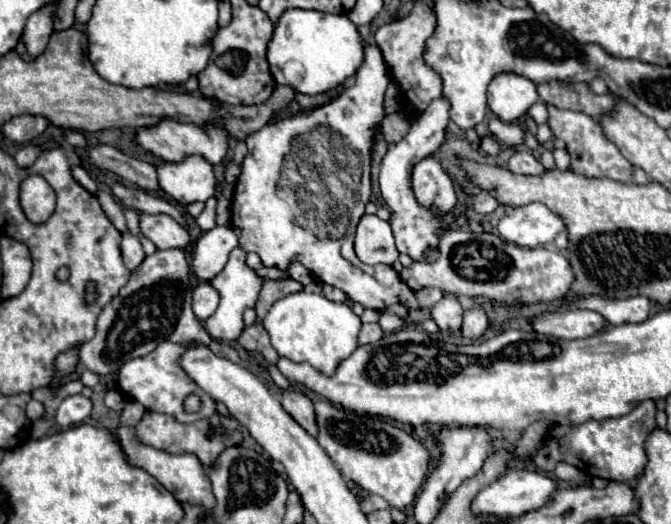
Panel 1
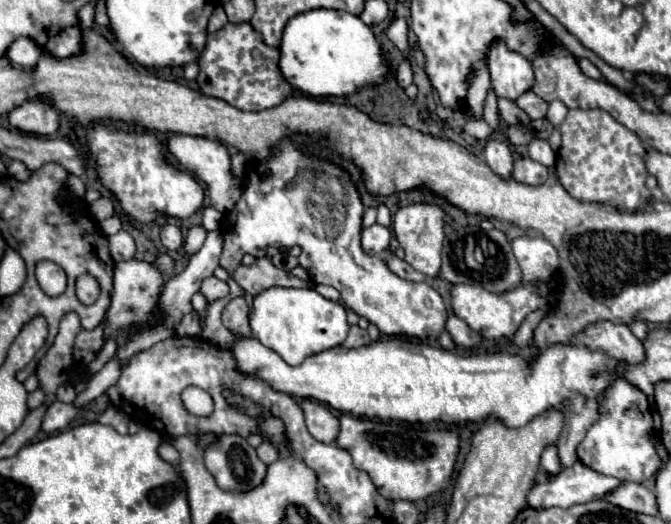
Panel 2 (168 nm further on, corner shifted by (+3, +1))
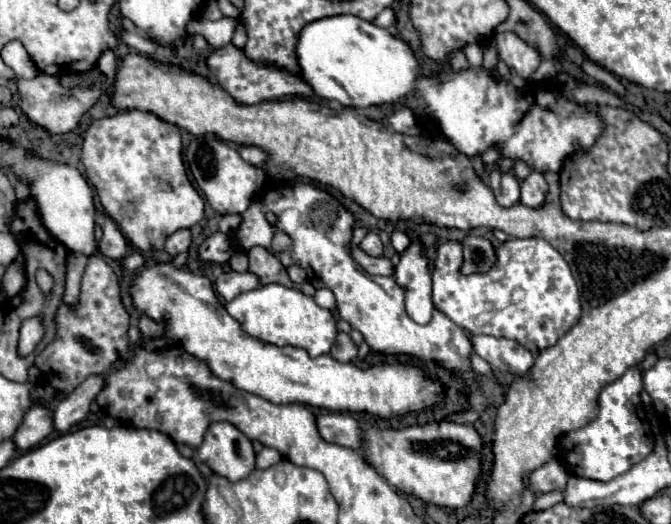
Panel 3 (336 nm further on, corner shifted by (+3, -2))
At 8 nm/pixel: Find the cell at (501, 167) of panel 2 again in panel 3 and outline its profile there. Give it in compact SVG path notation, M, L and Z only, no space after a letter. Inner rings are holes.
M498 169L490 173L490 189L494 191L494 197L498 205L502 207L514 207L520 203L520 183L512 173L502 175Z

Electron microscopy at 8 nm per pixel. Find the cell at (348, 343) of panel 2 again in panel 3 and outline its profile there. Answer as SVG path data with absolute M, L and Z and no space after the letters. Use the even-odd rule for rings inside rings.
M338 333L338 335L336 335L336 341L334 341L332 349L330 349L330 355L332 355L336 361L340 361L340 363L350 363L350 361L356 357L356 353L358 353L358 349L356 349L356 345L352 343L350 335L348 335L348 333Z

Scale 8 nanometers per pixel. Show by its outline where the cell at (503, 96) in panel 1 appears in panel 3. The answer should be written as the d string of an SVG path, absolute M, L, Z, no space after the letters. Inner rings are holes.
M498 33L496 45L498 45L500 59L508 67L514 67L518 71L518 75L524 79L528 79L538 69L538 65L542 61L538 49L528 45L516 33Z

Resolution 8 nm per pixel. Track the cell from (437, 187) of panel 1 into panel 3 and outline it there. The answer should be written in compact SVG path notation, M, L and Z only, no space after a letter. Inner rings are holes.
M412 243L394 273L394 281L404 287L406 293L406 313L420 325L426 325L432 319L432 279L428 261L422 253L420 243Z

